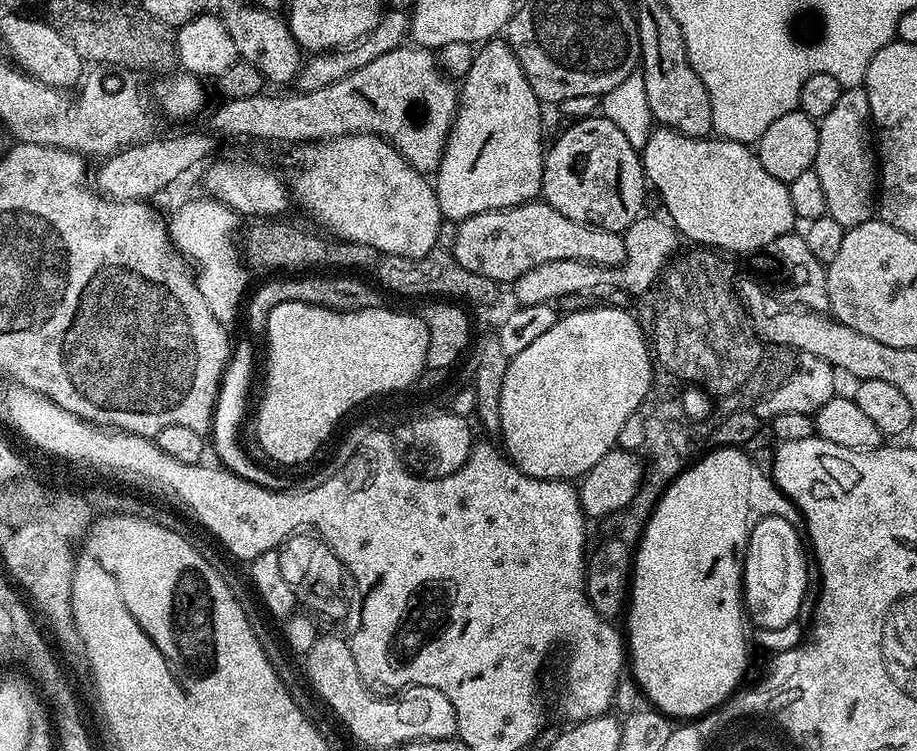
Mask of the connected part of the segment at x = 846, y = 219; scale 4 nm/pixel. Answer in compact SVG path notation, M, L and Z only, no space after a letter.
M863 87L845 88L842 98L838 98L837 104L834 105L834 110L830 110L830 114L818 121L820 137L814 167L822 181L822 190L826 193L828 215L845 230L873 219L878 208L878 156L874 151L874 129L871 123L870 102Z

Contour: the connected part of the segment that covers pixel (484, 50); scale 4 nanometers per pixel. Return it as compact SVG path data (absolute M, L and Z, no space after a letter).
M507 39L487 41L479 45L475 52L476 57L464 76L464 85L459 85L456 116L452 120L452 129L440 159L440 166L434 173L438 206L444 214L471 214L485 212L487 208L513 208L537 199L542 192L546 151L544 128L540 125L542 102L534 94Z

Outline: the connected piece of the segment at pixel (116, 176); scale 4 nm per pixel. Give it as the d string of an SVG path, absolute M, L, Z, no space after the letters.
M188 132L176 136L155 136L144 143L132 144L105 159L95 183L97 189L113 200L151 199L156 192L168 187L188 170L204 161L216 148L217 139L208 132Z

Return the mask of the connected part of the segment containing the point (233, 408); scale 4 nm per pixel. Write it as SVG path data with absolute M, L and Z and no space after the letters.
M235 349L229 359L227 370L220 380L220 388L218 398L215 402L215 414L212 415L212 426L210 429L210 442L214 444L214 450L220 458L219 463L228 469L229 472L238 474L239 477L246 478L247 481L254 482L263 488L270 488L276 491L287 491L291 484L289 480L278 474L274 474L273 469L261 466L259 464L252 465L248 462L247 455L236 450L236 442L234 442L234 432L245 421L244 414L246 412L246 404L250 394L250 386L252 384L252 354L248 350Z

